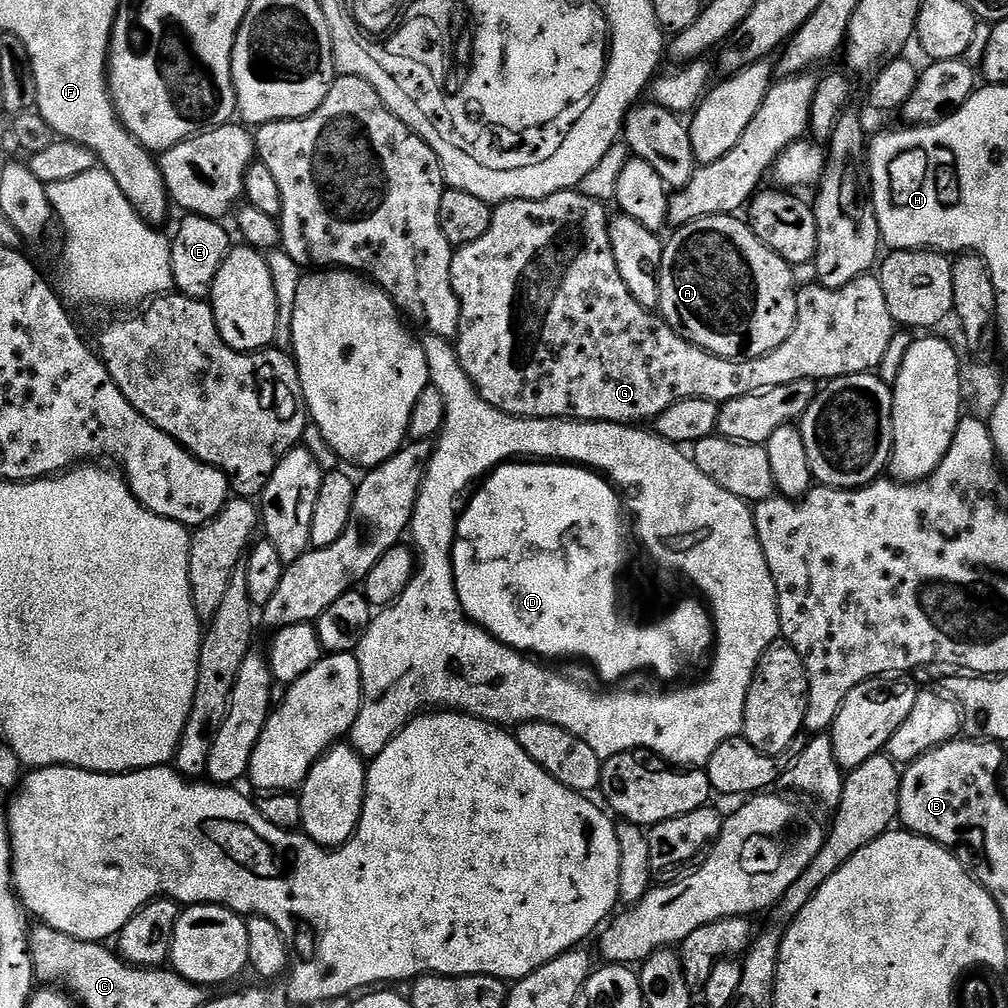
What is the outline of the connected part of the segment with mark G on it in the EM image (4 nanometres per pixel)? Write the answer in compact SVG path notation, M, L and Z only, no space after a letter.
M579 190L550 194L541 200L503 200L501 204L493 207L490 230L486 230L486 234L482 234L478 242L461 244L453 251L450 274L460 307L460 330L455 341L456 357L460 360L462 370L466 370L470 382L476 388L476 393L499 412L505 412L507 416L521 416L523 420L578 420L644 426L647 425L647 420L648 423L655 421L657 416L670 410L670 406L674 406L679 400L709 400L722 405L734 398L786 386L786 382L799 380L827 382L840 376L872 372L882 362L882 356L894 333L894 321L890 314L890 306L886 306L886 294L882 294L879 279L872 274L860 276L854 282L850 282L850 286L841 288L823 288L818 283L801 287L796 294L798 314L790 338L786 338L786 342L782 342L782 346L778 346L772 352L753 360L724 360L721 356L715 356L713 352L704 351L697 344L691 344L689 340L683 340L655 311L634 302L634 294L626 290L626 282L622 282L622 274L618 274L618 266L614 266L614 250L610 250L608 229L610 212L604 208L607 207L601 201L583 196Z

